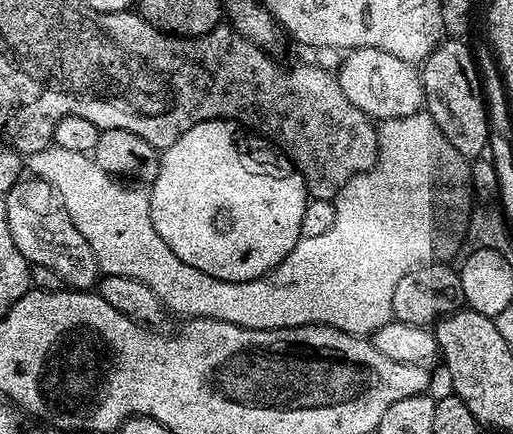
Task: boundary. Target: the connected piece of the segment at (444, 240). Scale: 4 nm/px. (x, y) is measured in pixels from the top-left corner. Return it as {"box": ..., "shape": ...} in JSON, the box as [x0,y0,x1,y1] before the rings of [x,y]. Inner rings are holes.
{"box":[24,111,472,335],"shape":[[[415,111],[406,113],[402,117],[385,118],[377,126],[377,131],[378,161],[367,173],[358,173],[351,181],[344,183],[344,187],[333,200],[335,222],[332,223],[332,227],[324,235],[320,235],[316,239],[302,239],[296,247],[292,247],[289,255],[271,273],[266,273],[263,277],[257,277],[251,281],[212,279],[212,275],[204,275],[204,271],[196,271],[196,267],[188,267],[188,263],[176,259],[176,255],[168,247],[168,243],[164,243],[164,239],[160,239],[160,235],[156,235],[156,227],[152,227],[149,196],[143,190],[141,193],[138,189],[129,189],[128,186],[121,185],[123,183],[121,180],[115,179],[104,171],[100,171],[100,167],[96,167],[93,156],[78,151],[67,151],[66,148],[51,143],[44,146],[40,151],[29,154],[25,158],[24,165],[35,178],[47,181],[54,189],[57,200],[60,202],[61,212],[71,217],[72,223],[76,225],[76,230],[80,231],[80,234],[84,235],[84,239],[88,241],[88,246],[92,249],[92,255],[95,256],[95,263],[97,263],[99,270],[103,274],[124,275],[128,279],[136,279],[140,283],[144,283],[144,287],[152,290],[162,300],[163,306],[169,312],[171,309],[174,313],[183,313],[183,318],[186,319],[207,317],[212,321],[223,321],[241,329],[300,329],[304,325],[324,325],[328,329],[337,329],[339,333],[349,333],[351,335],[363,335],[362,333],[366,333],[366,335],[373,335],[375,331],[384,327],[386,322],[391,320],[392,295],[396,295],[396,287],[401,281],[405,277],[425,270],[422,268],[425,265],[432,264],[433,261],[448,260],[457,251],[458,241],[465,242],[467,240],[470,214],[472,212],[472,204],[470,205],[472,186],[467,158],[462,157],[456,151],[456,147],[452,147],[452,143],[448,143],[448,139],[440,131],[438,124],[430,118],[429,112]]]}

